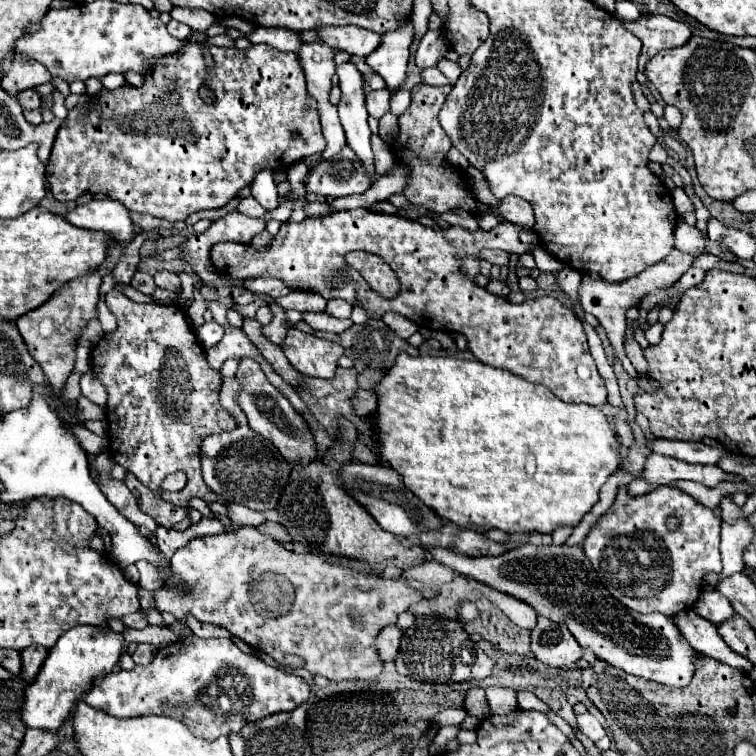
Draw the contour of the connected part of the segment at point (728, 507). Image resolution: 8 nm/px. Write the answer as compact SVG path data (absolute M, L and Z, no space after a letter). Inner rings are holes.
M722 497L720 507L722 507L722 521L724 521L724 523L734 523L734 521L740 517L740 507L736 507L736 505L730 501L730 497Z

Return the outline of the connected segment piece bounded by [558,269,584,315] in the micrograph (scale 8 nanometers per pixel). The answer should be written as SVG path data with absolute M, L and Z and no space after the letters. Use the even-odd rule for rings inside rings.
M562 269L558 273L558 283L566 291L566 295L574 301L574 305L576 305L574 307L574 313L576 315L584 313L582 307L578 307L578 287L580 287L580 279L582 279L582 275L578 271L574 271L574 269Z

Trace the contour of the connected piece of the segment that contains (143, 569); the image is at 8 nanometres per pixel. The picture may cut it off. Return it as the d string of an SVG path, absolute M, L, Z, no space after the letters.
M138 561L136 563L138 571L140 571L140 587L142 589L150 589L150 591L156 591L160 589L162 585L162 579L160 579L160 573L158 573L158 567L148 563L148 561Z

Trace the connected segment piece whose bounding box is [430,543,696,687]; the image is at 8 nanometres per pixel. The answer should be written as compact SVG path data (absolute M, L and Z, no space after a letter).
M524 543L524 545L520 545L512 551L506 551L504 555L498 555L498 557L468 557L468 555L452 553L450 549L444 549L444 547L432 547L430 555L434 561L448 565L466 577L472 577L472 579L486 583L502 593L508 593L512 597L518 597L520 601L526 601L528 605L532 605L536 609L538 615L548 617L550 621L556 621L556 623L564 623L582 647L588 647L598 659L606 661L608 665L612 665L624 673L630 673L630 675L636 675L642 679L650 679L650 681L656 681L656 683L668 685L668 687L686 687L694 675L696 651L682 637L676 623L662 613L642 615L642 613L636 613L636 611L624 607L620 601L616 601L606 591L606 587L598 581L596 571L592 569L582 547L566 547L566 545L538 545L536 547L536 545Z

